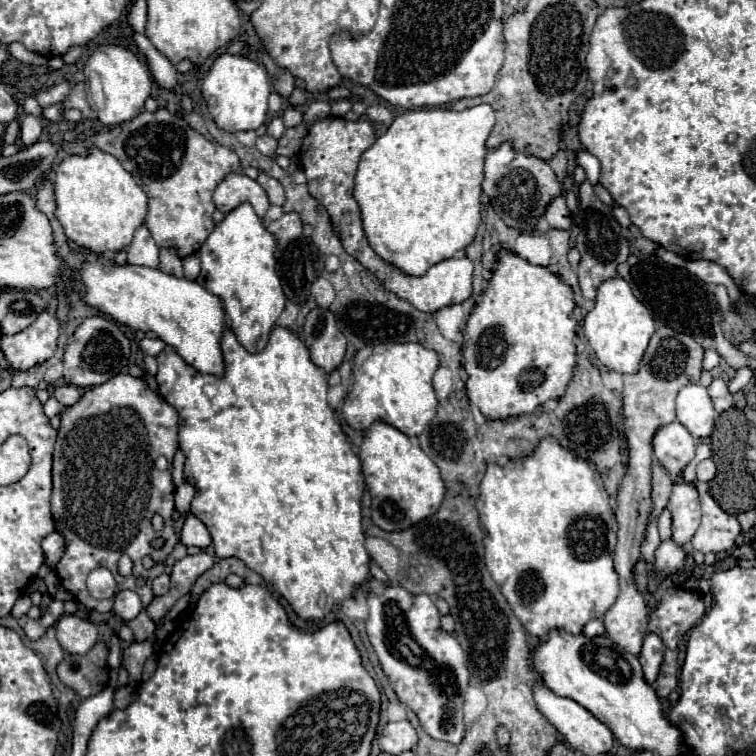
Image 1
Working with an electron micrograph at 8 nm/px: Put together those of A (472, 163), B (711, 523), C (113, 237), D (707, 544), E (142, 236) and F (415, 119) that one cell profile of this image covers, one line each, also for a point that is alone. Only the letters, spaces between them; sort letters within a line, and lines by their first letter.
A F
B D
C
E

